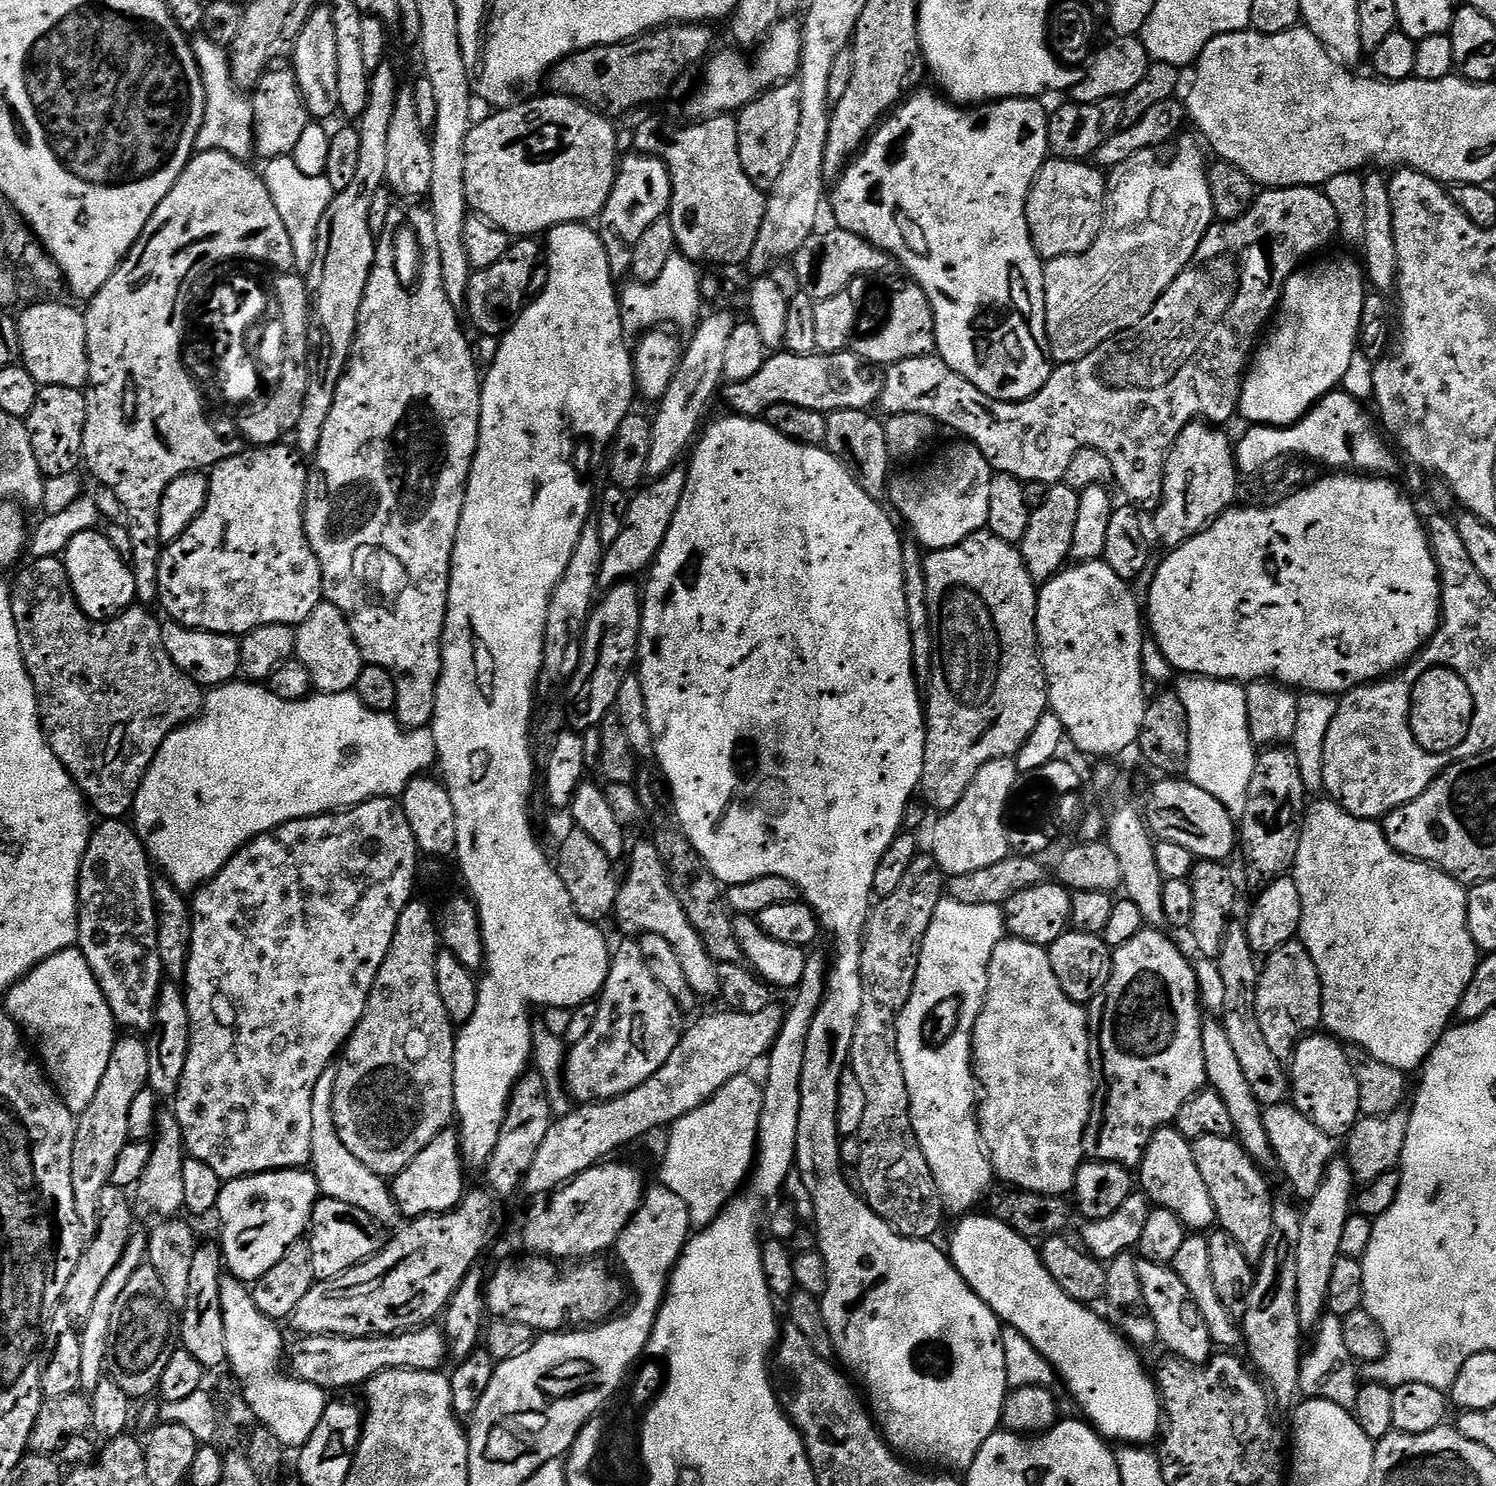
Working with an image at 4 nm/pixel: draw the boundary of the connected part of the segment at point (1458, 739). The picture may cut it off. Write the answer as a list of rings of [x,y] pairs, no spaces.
[[[1434,668],[1416,682],[1408,700],[1408,728],[1414,740],[1424,748],[1428,756],[1442,758],[1444,752],[1456,752],[1472,734],[1478,706],[1470,700],[1472,690],[1464,678],[1452,668]]]

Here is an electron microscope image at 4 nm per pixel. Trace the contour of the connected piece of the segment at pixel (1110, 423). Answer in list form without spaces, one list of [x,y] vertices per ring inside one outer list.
[[[1319,187],[1273,188],[1261,191],[1252,204],[1252,209],[1245,216],[1237,220],[1213,223],[1211,230],[1202,238],[1191,264],[1180,272],[1176,281],[1156,299],[1156,304],[1150,310],[1150,314],[1146,314],[1146,318],[1142,318],[1142,322],[1126,329],[1125,332],[1111,336],[1109,340],[1102,342],[1094,350],[1090,350],[1090,354],[1086,354],[1086,358],[1073,364],[1053,367],[1046,386],[1042,386],[1042,390],[1038,390],[1038,394],[1025,400],[995,400],[990,398],[990,394],[982,394],[982,390],[978,390],[978,386],[974,386],[974,382],[962,378],[962,374],[958,374],[950,366],[946,366],[946,362],[941,360],[939,355],[933,354],[918,358],[906,358],[897,364],[887,365],[886,371],[883,373],[884,385],[878,401],[879,407],[884,407],[888,416],[913,412],[929,416],[936,421],[937,425],[944,427],[945,424],[946,427],[953,428],[960,435],[957,437],[976,444],[978,450],[982,450],[982,454],[993,473],[1005,472],[1011,476],[1017,476],[1019,480],[1025,482],[1032,480],[1048,485],[1059,484],[1063,481],[1066,469],[1070,467],[1070,458],[1074,458],[1074,454],[1078,454],[1080,448],[1102,450],[1102,454],[1106,454],[1106,458],[1110,458],[1110,462],[1114,466],[1115,483],[1117,485],[1120,483],[1121,490],[1132,499],[1129,501],[1144,510],[1155,509],[1162,498],[1166,458],[1170,454],[1178,434],[1182,434],[1182,430],[1188,424],[1196,421],[1207,422],[1213,426],[1224,426],[1227,425],[1226,422],[1232,415],[1234,417],[1237,415],[1240,406],[1240,385],[1246,375],[1246,369],[1253,359],[1254,349],[1257,347],[1266,325],[1273,319],[1284,290],[1284,283],[1307,261],[1304,260],[1307,256],[1312,256],[1319,248],[1326,247],[1335,238],[1336,228],[1340,227],[1341,223],[1336,216],[1334,206],[1330,206],[1330,198],[1326,198],[1326,194]]]

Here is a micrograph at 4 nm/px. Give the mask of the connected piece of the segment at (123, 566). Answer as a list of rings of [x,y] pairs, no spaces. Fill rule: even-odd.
[[[103,531],[75,534],[62,553],[62,559],[72,583],[72,593],[76,595],[80,609],[91,620],[113,620],[137,603],[134,574],[129,561],[120,556],[114,546],[110,546]]]

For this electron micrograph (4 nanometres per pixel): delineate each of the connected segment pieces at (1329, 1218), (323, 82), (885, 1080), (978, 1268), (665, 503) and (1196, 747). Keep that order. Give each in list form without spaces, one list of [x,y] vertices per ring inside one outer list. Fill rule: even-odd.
[[[1333,1158],[1322,1178],[1322,1186],[1318,1186],[1318,1194],[1307,1201],[1300,1218],[1302,1230],[1298,1234],[1298,1322],[1305,1334],[1315,1333],[1326,1315],[1330,1278],[1333,1277],[1334,1262],[1341,1258],[1342,1233],[1346,1230],[1349,1216],[1353,1215],[1353,1200],[1354,1181],[1348,1161]]]
[[[331,7],[314,8],[290,57],[291,67],[304,99],[304,105],[313,121],[328,120],[340,112],[338,102],[338,41],[334,39],[334,14]]]
[[[917,854],[906,870],[906,878],[890,894],[879,897],[868,913],[868,923],[864,926],[864,945],[860,959],[862,978],[862,1010],[858,1010],[858,1026],[854,1026],[854,1042],[850,1046],[848,1063],[850,1071],[862,1086],[866,1097],[862,1126],[858,1133],[862,1154],[858,1171],[860,1173],[859,1193],[865,1202],[899,1236],[911,1240],[932,1240],[935,1232],[944,1224],[946,1209],[934,1174],[922,1154],[922,1146],[914,1134],[912,1111],[910,1110],[910,1090],[906,1086],[906,1070],[902,1070],[902,1058],[898,1054],[898,1018],[910,1002],[914,990],[914,978],[918,974],[918,962],[922,954],[922,942],[934,910],[938,910],[946,896],[946,877],[938,862],[930,854]]]
[[[968,1214],[952,1232],[950,1259],[952,1265],[962,1274],[964,1281],[990,1306],[992,1313],[1007,1327],[1018,1330],[1030,1343],[1052,1363],[1056,1375],[1068,1387],[1076,1404],[1085,1412],[1087,1423],[1109,1441],[1121,1440],[1124,1446],[1148,1446],[1162,1432],[1162,1405],[1160,1389],[1156,1387],[1153,1373],[1144,1369],[1141,1353],[1129,1344],[1103,1315],[1100,1316],[1089,1305],[1079,1304],[1054,1278],[1042,1262],[1037,1245],[1010,1226],[998,1222],[987,1214]]]
[[[684,466],[671,468],[666,474],[655,477],[652,484],[645,483],[629,499],[628,513],[625,516],[625,522],[618,538],[614,539],[612,545],[605,547],[604,557],[602,558],[602,566],[600,567],[600,583],[601,589],[607,590],[613,588],[616,584],[623,584],[629,578],[636,578],[636,575],[647,573],[652,567],[653,560],[662,550],[662,542],[666,542],[666,534],[670,530],[670,522],[674,522],[674,514],[678,514],[678,502],[682,502],[682,494],[686,490],[686,478],[688,477],[688,469]]]
[[[1184,674],[1179,679],[1180,685],[1175,685],[1174,690],[1182,698],[1182,706],[1186,706],[1190,734],[1187,779],[1191,780],[1194,786],[1202,786],[1202,790],[1214,794],[1214,798],[1218,798],[1218,802],[1222,802],[1226,810],[1230,810],[1233,816],[1239,818],[1244,814],[1248,797],[1250,762],[1255,761],[1258,755],[1257,745],[1253,744],[1252,735],[1248,729],[1244,688],[1230,680],[1210,680],[1206,676],[1195,674]]]

